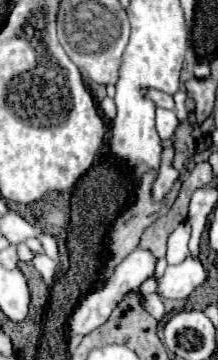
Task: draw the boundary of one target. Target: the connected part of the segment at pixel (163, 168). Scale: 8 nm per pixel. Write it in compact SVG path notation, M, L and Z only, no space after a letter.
M163 140L163 150L161 150L161 166L159 166L159 174L155 178L155 184L153 184L153 190L151 190L151 196L153 200L161 200L163 196L167 196L179 176L179 172L173 168L173 156L175 156L175 150L173 150L173 140Z

